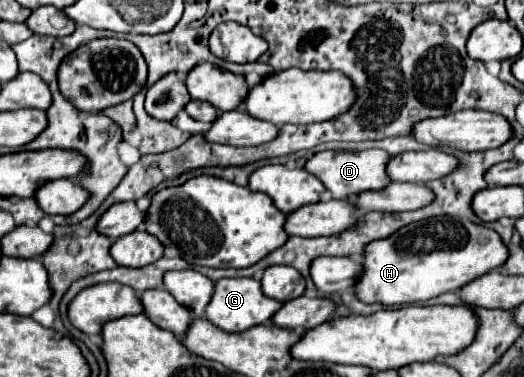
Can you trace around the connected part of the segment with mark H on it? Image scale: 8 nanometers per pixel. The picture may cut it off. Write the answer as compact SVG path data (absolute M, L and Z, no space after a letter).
M431 217L409 223L397 233L365 245L363 273L353 285L353 291L363 303L389 307L427 301L441 293L459 291L487 271L499 269L507 261L507 255L501 237L489 227L459 217Z

